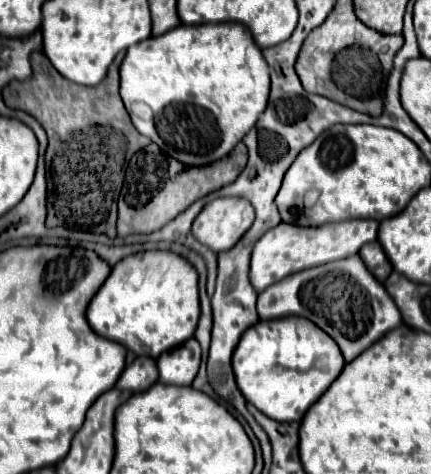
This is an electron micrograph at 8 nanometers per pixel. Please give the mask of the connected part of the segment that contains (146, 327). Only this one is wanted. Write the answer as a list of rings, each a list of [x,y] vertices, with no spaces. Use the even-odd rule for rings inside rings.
[[[143,251],[121,259],[87,307],[87,321],[97,335],[149,357],[191,339],[197,319],[197,271],[171,251]]]

